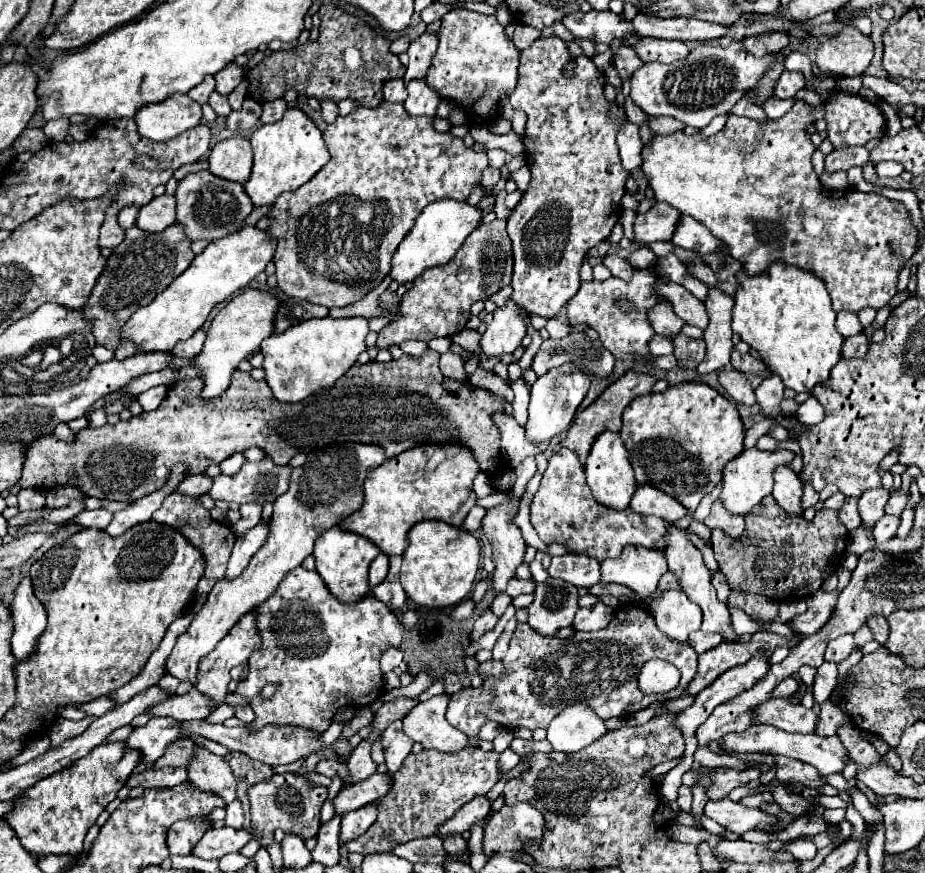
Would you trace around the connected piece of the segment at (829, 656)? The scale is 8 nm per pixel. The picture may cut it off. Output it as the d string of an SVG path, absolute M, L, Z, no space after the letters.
M841 635L837 639L833 639L827 645L825 651L825 661L833 661L833 663L841 663L845 657L849 657L849 653L855 649L855 641L853 635Z

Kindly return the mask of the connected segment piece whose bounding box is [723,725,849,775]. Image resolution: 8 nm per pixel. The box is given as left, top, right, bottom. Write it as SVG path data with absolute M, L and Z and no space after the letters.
M755 725L739 735L725 735L723 741L725 741L727 749L737 751L737 753L765 753L765 751L769 751L771 755L787 755L787 757L799 759L803 763L813 765L821 775L843 773L847 759L849 759L847 749L843 747L843 743L839 741L837 735L833 735L833 737L819 737L815 733L813 735L795 735L795 733L779 731L777 727L771 727L771 725Z

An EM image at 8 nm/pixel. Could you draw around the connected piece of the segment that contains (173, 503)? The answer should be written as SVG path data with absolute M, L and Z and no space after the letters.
M175 493L175 495L169 495L161 509L155 511L153 515L153 521L157 523L167 523L171 527L175 527L177 531L181 531L195 547L203 549L205 553L205 559L207 559L207 565L205 565L205 573L203 573L203 579L199 581L197 585L197 593L209 593L213 589L213 585L223 579L225 575L225 567L227 567L227 559L231 555L231 547L235 543L235 535L231 535L231 527L227 523L221 523L221 521L215 521L211 517L211 513L201 505L197 503L193 497L189 495L183 495L183 493Z

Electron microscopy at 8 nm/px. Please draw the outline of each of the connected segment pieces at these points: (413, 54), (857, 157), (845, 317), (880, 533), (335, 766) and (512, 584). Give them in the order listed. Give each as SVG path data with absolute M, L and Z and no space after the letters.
M423 33L417 41L409 45L409 65L405 73L405 83L411 79L423 79L427 75L427 69L431 67L433 53L437 51L439 37L437 33Z
M843 147L843 149L833 149L825 157L825 169L827 171L847 171L851 167L863 165L869 162L869 151L865 147Z
M839 313L837 315L837 331L843 335L843 337L851 337L851 335L857 335L863 330L859 325L859 319L855 313Z
M883 515L883 517L875 523L875 529L873 529L875 541L877 541L877 543L889 541L889 539L897 533L899 523L901 523L901 517L895 517L895 515Z
M331 759L331 761L319 761L317 767L315 767L317 773L325 775L325 777L335 777L337 773L343 773L343 779L347 777L347 767L341 765L337 759Z
M513 577L509 583L507 583L507 589L505 589L505 593L509 595L509 597L517 597L517 595L521 595L521 593L533 593L535 591L535 581L533 579L517 579L517 577Z

